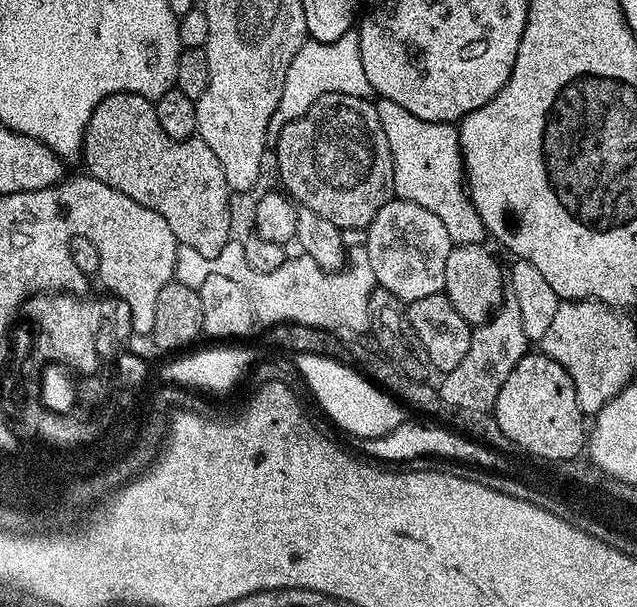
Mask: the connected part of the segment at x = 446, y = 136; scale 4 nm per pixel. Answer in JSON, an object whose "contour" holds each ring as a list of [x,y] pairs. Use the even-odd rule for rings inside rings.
{"contour":[[[380,98],[375,108],[378,120],[382,120],[382,132],[386,132],[390,144],[395,197],[418,204],[418,208],[426,208],[426,212],[434,212],[434,216],[442,220],[453,244],[483,243],[489,233],[468,196],[459,129],[451,122],[418,120],[414,112],[406,112],[406,108],[394,104],[394,100]]]}

